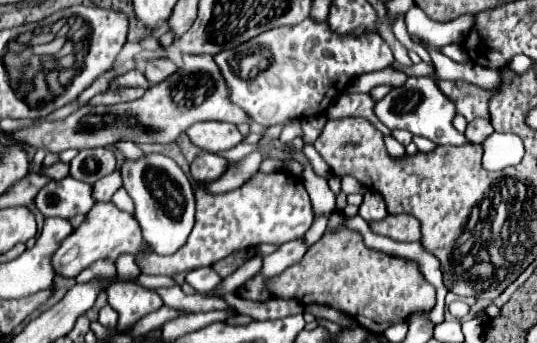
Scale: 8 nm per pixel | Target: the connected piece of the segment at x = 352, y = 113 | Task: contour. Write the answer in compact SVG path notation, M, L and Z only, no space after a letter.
M343 92L330 104L325 111L327 119L342 119L345 117L364 117L384 136L391 135L390 129L382 125L382 121L374 114L375 101L366 93Z

